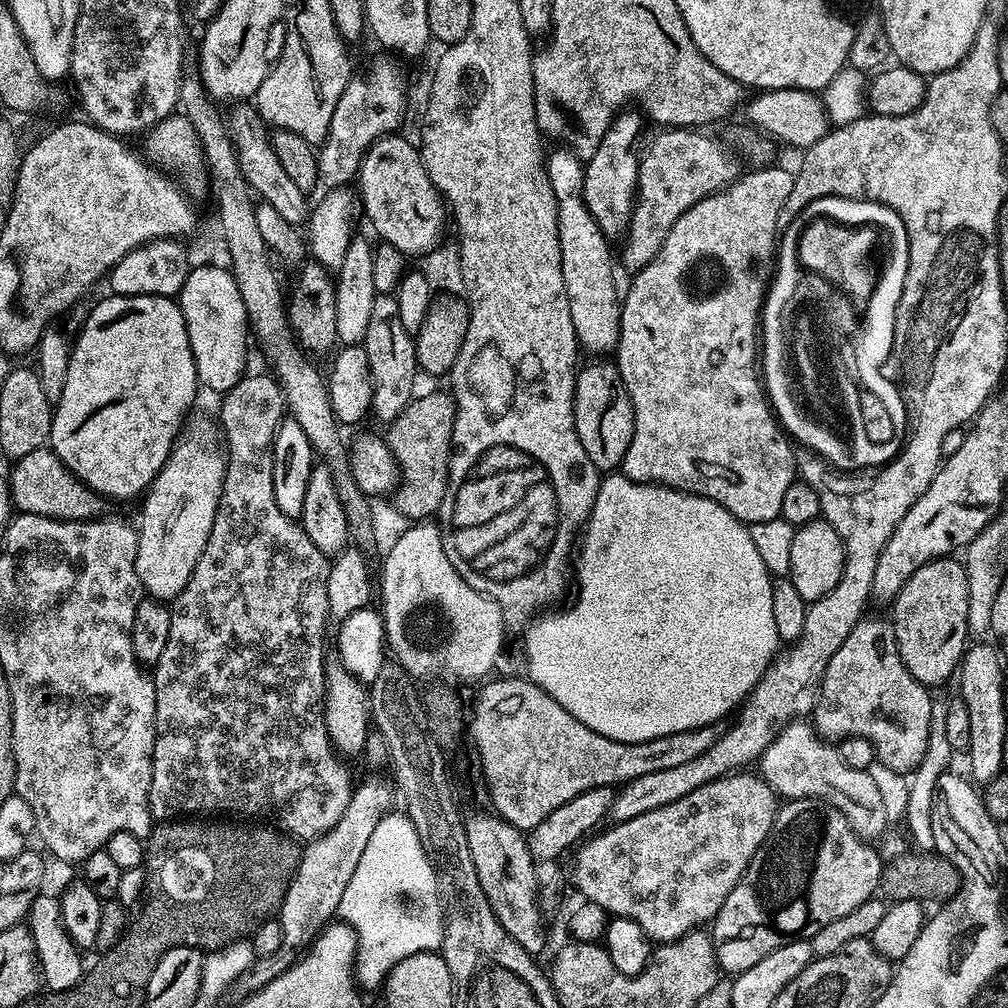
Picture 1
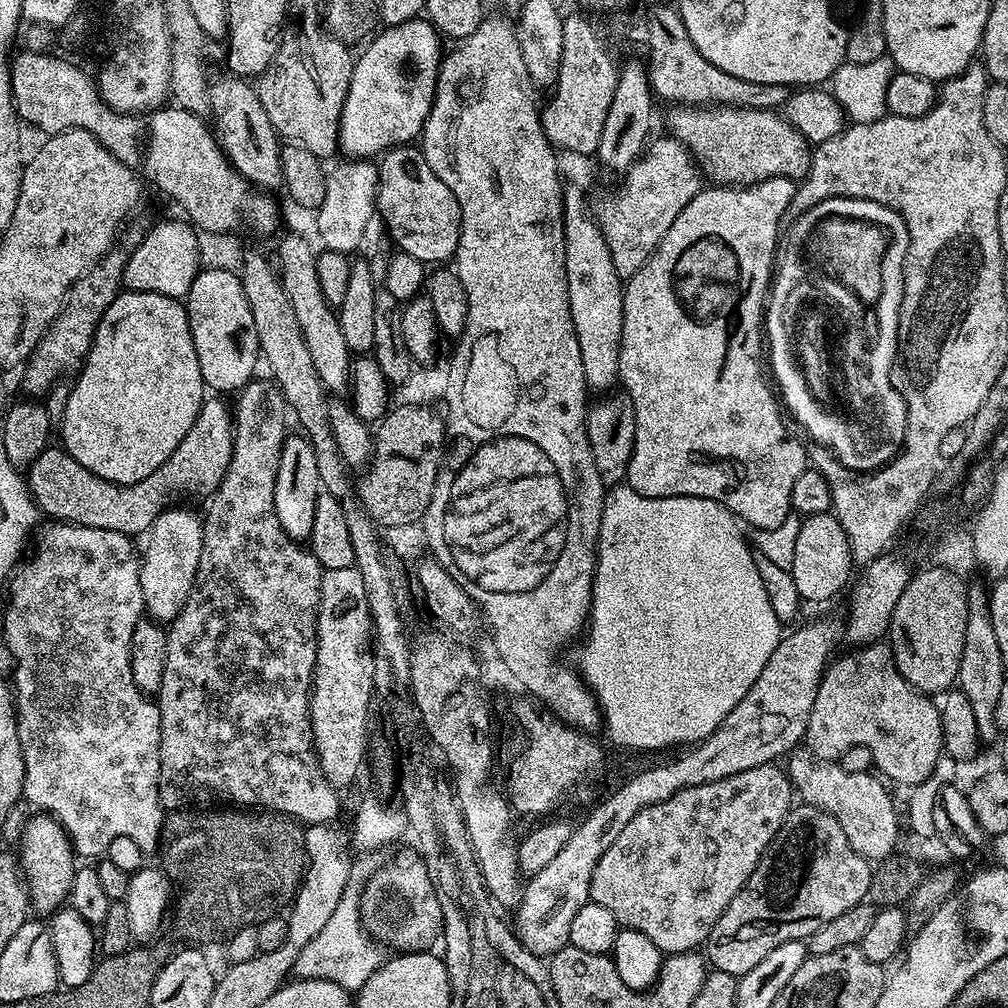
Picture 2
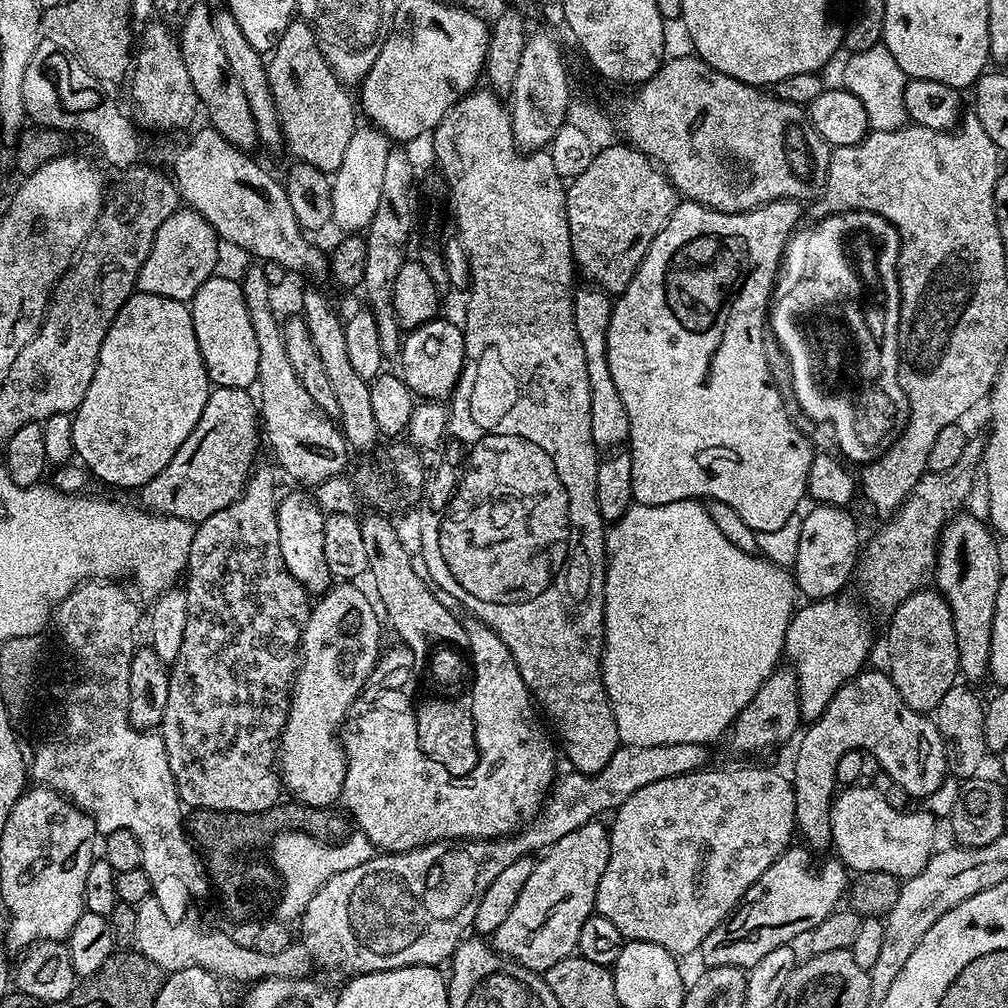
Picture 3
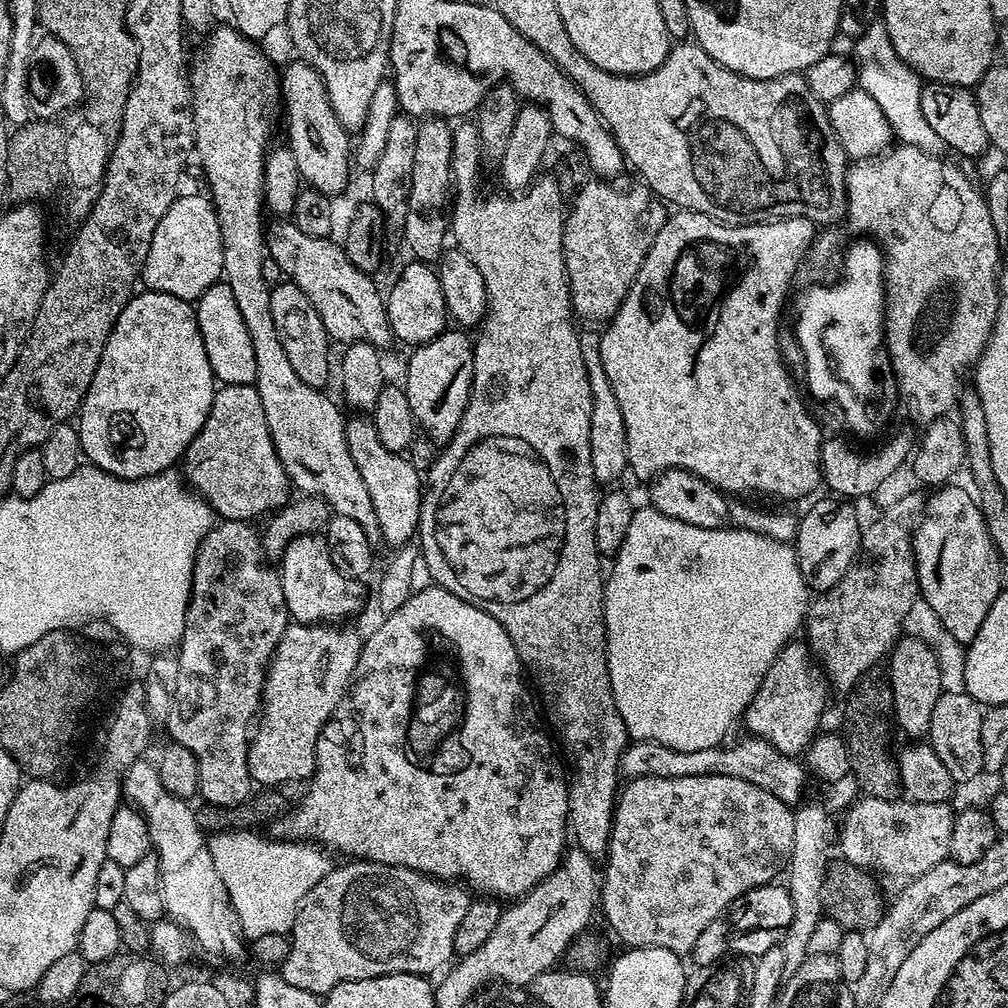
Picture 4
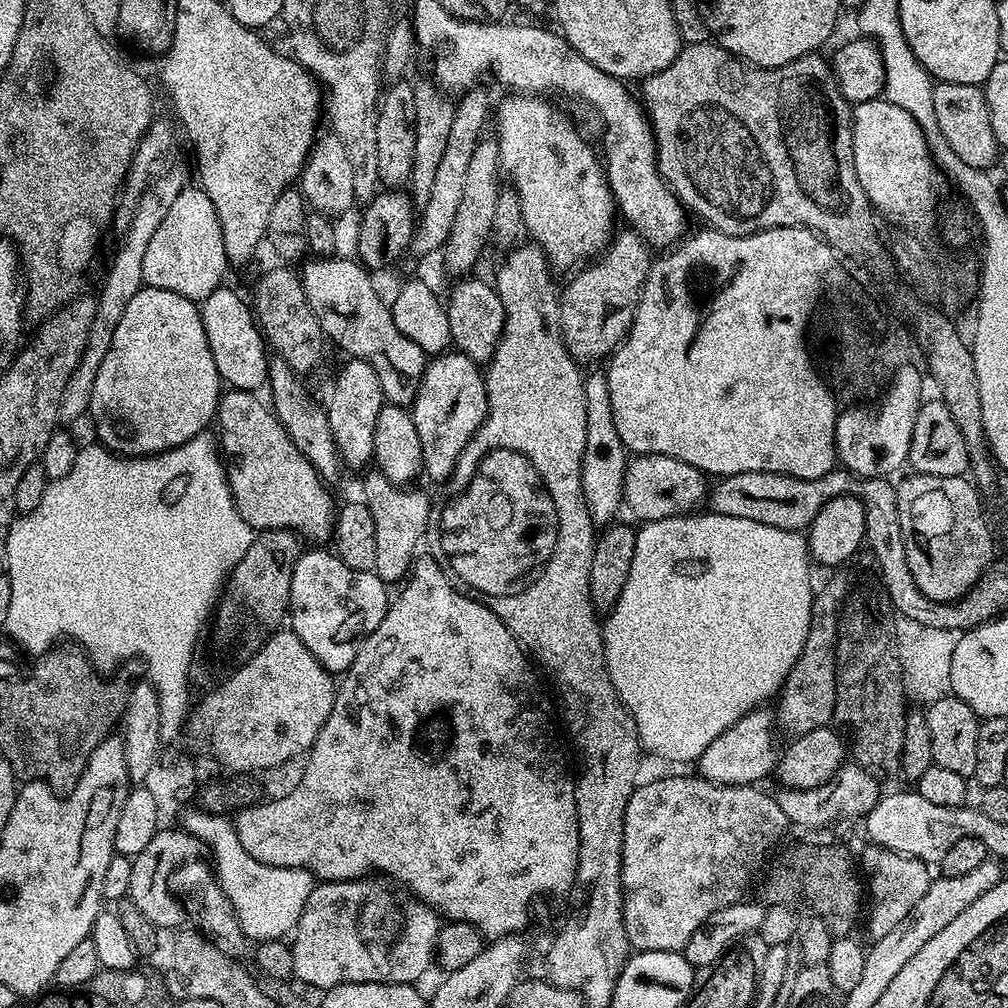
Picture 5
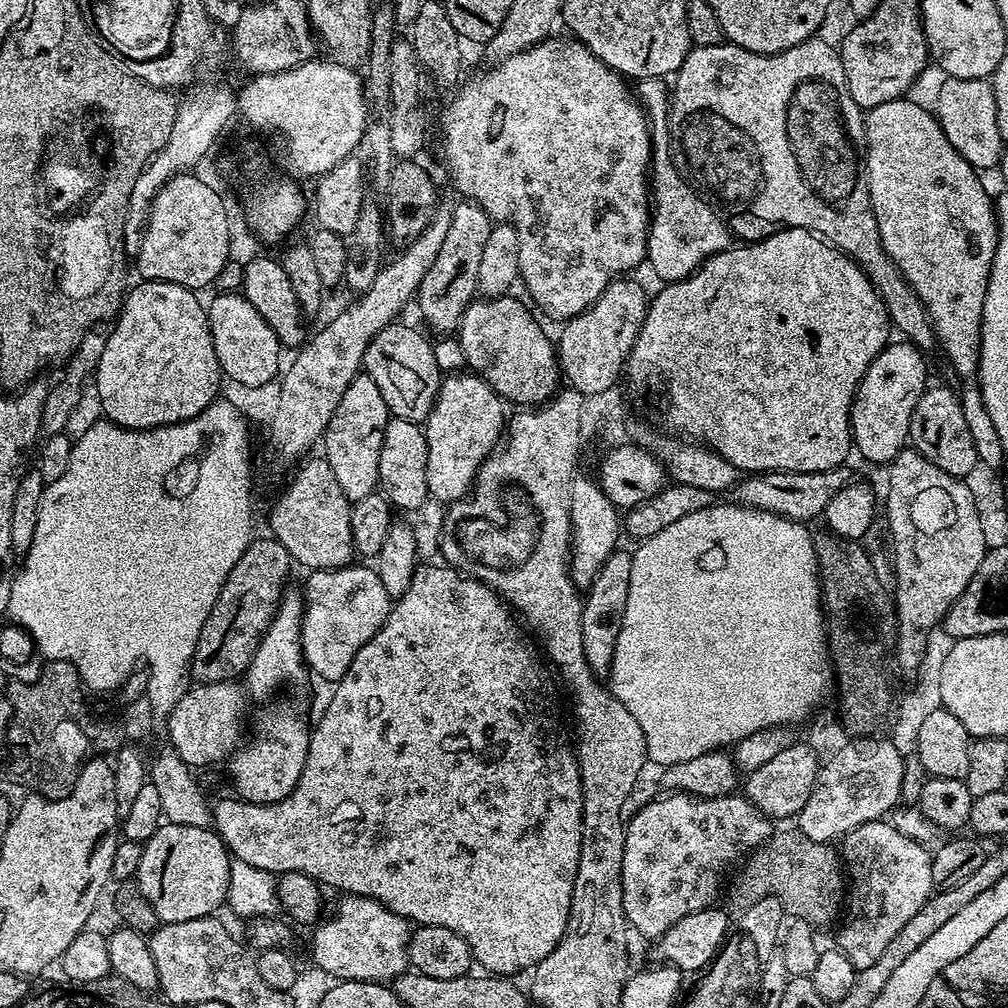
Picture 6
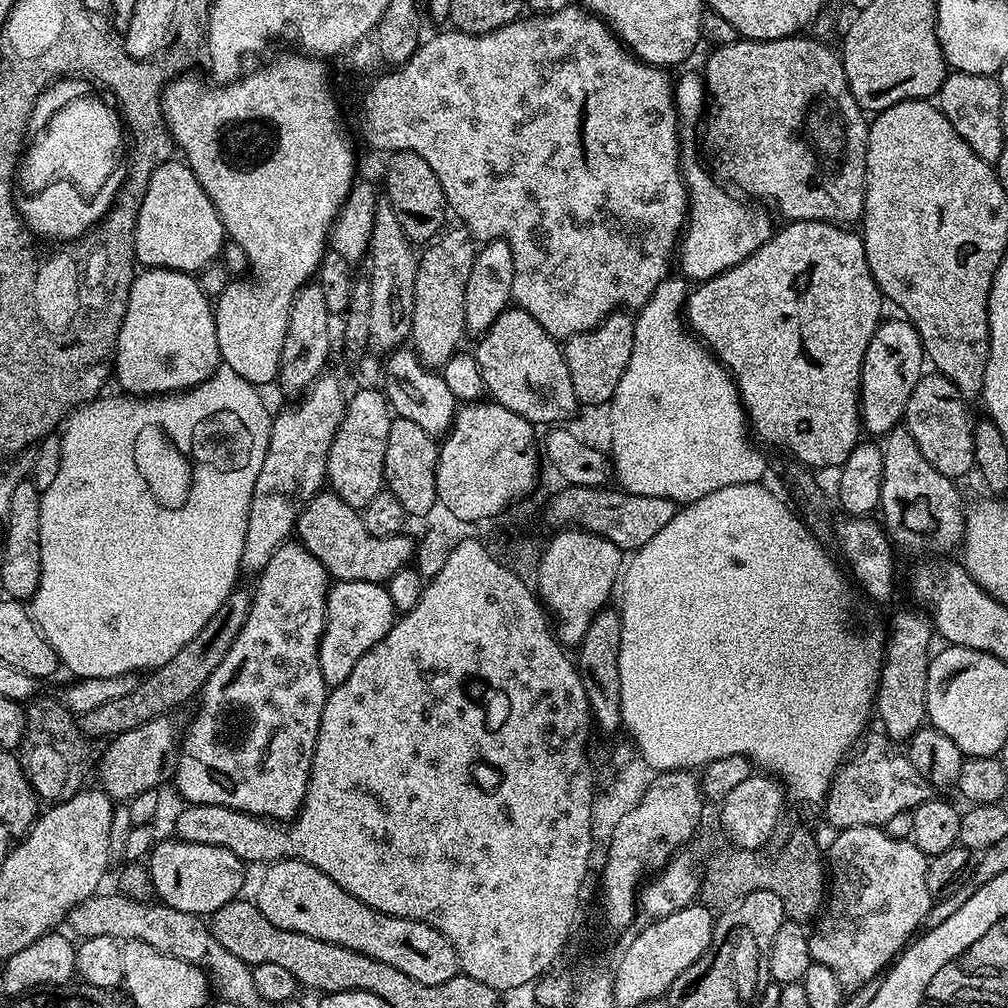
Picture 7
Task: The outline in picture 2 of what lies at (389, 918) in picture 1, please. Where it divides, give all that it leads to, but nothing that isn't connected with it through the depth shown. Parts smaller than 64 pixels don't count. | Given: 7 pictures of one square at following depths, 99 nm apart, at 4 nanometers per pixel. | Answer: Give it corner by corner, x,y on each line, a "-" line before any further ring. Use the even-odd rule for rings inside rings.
353,878
349,880
346,890
340,899
340,911
337,915
322,926
322,934
314,938
298,954
298,962
294,962
293,973
302,980
329,980
338,986
347,988
349,993
355,994
360,991
361,986
370,978
370,974
384,963
386,956
382,954
381,945
376,942
364,944
360,936
348,936
356,928
356,923
361,923
360,893
362,891
361,881

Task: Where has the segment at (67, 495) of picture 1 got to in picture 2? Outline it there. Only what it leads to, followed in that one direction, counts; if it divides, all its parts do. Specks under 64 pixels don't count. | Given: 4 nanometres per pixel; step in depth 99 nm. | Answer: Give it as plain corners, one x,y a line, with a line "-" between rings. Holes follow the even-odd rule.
220,398
205,399
204,405
200,407
198,418
194,426
182,438
178,450
150,474
150,478
142,478
142,482
133,484
112,484
108,480
98,478
82,462
78,462
69,452
65,452
63,447
49,446
34,458
34,462
26,470
26,483
28,485
28,494
36,507
40,509
45,517
51,518
56,522
66,524
78,524
81,528
97,528
98,530
114,530
118,534
129,538
136,538
136,535
147,533
152,523
164,513
165,508
169,507
171,496
176,496
181,492
184,496
204,496
211,497
212,493
222,482
226,470
230,466
232,457
232,414
229,405
224,405

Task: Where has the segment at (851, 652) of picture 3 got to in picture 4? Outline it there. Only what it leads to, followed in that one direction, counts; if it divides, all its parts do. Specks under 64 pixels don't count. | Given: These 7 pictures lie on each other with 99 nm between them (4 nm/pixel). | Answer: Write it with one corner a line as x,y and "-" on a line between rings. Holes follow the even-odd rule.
803,639
789,640
776,655
775,662
770,666
742,717
742,724
752,731
749,733
753,737
770,741
783,756
799,757
821,731
820,719
828,704
830,680
814,656
812,661
811,655
813,653

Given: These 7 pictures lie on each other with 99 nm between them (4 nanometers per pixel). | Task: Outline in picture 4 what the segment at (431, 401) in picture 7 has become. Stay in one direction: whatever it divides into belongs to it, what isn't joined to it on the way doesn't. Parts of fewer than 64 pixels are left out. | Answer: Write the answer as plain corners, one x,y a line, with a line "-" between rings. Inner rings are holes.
295,222
288,224
276,224
267,229
266,232
266,252
272,260
285,272
287,279
296,284
310,298
314,310
318,310
318,318
322,318
322,326
326,326
329,341
336,342
341,340
341,345
357,344
359,340
367,344
373,344
374,347
384,350
388,343
393,343
394,337
392,328
388,324
388,309
386,307
385,297
382,292
376,289
376,284
369,273
358,270
354,262
344,253
343,247
329,239
327,236
314,238
310,234
302,234
298,230

